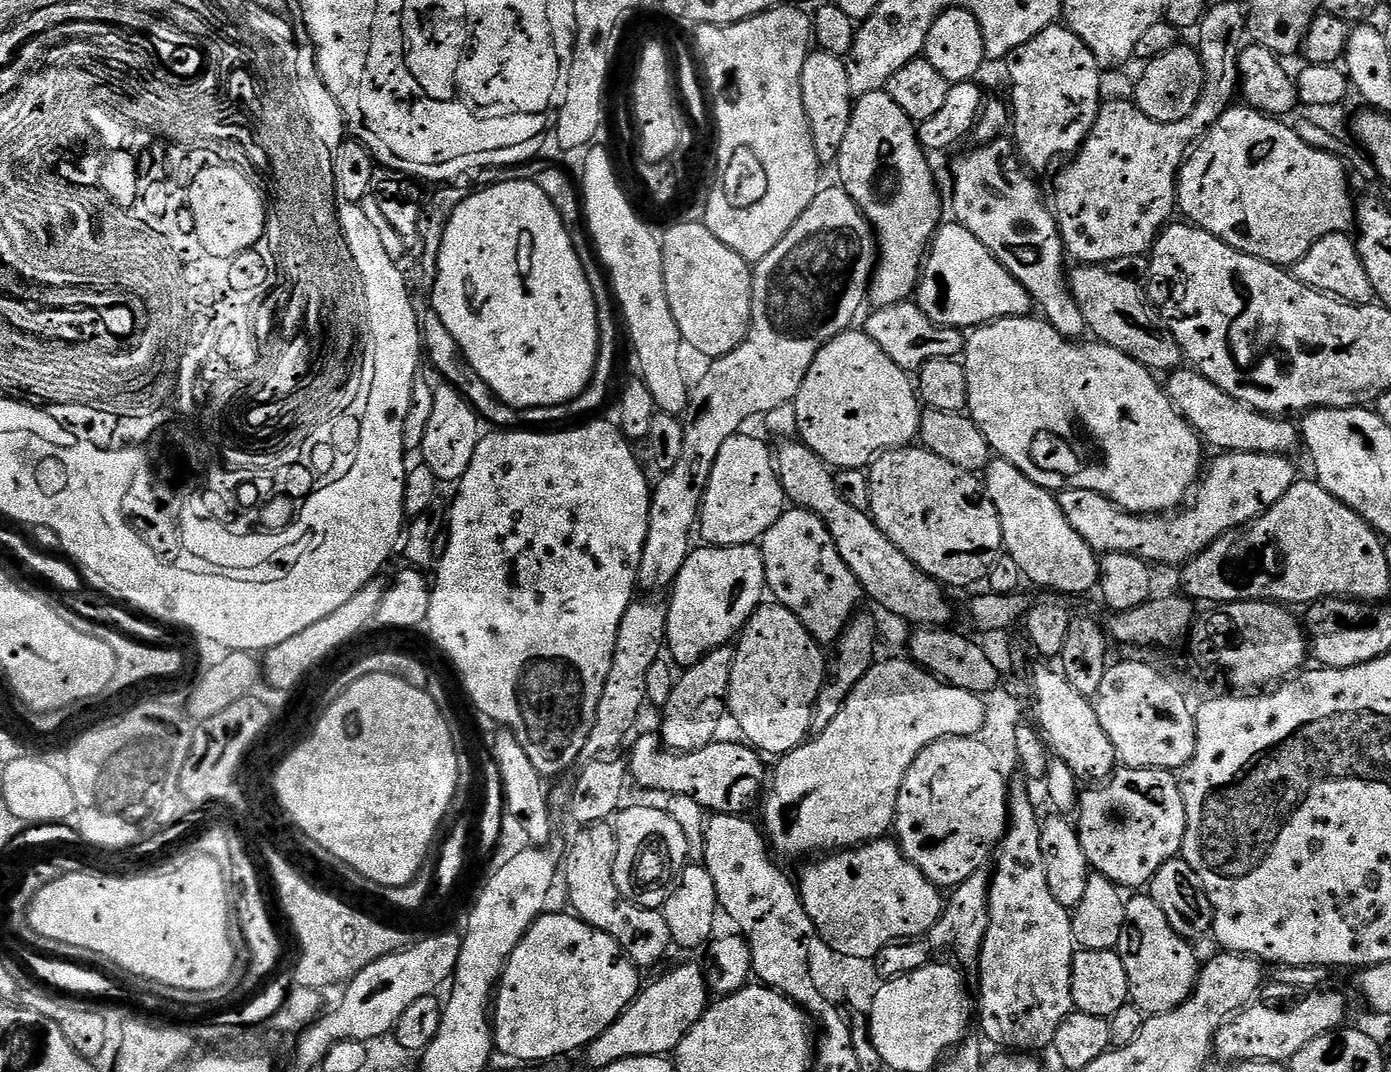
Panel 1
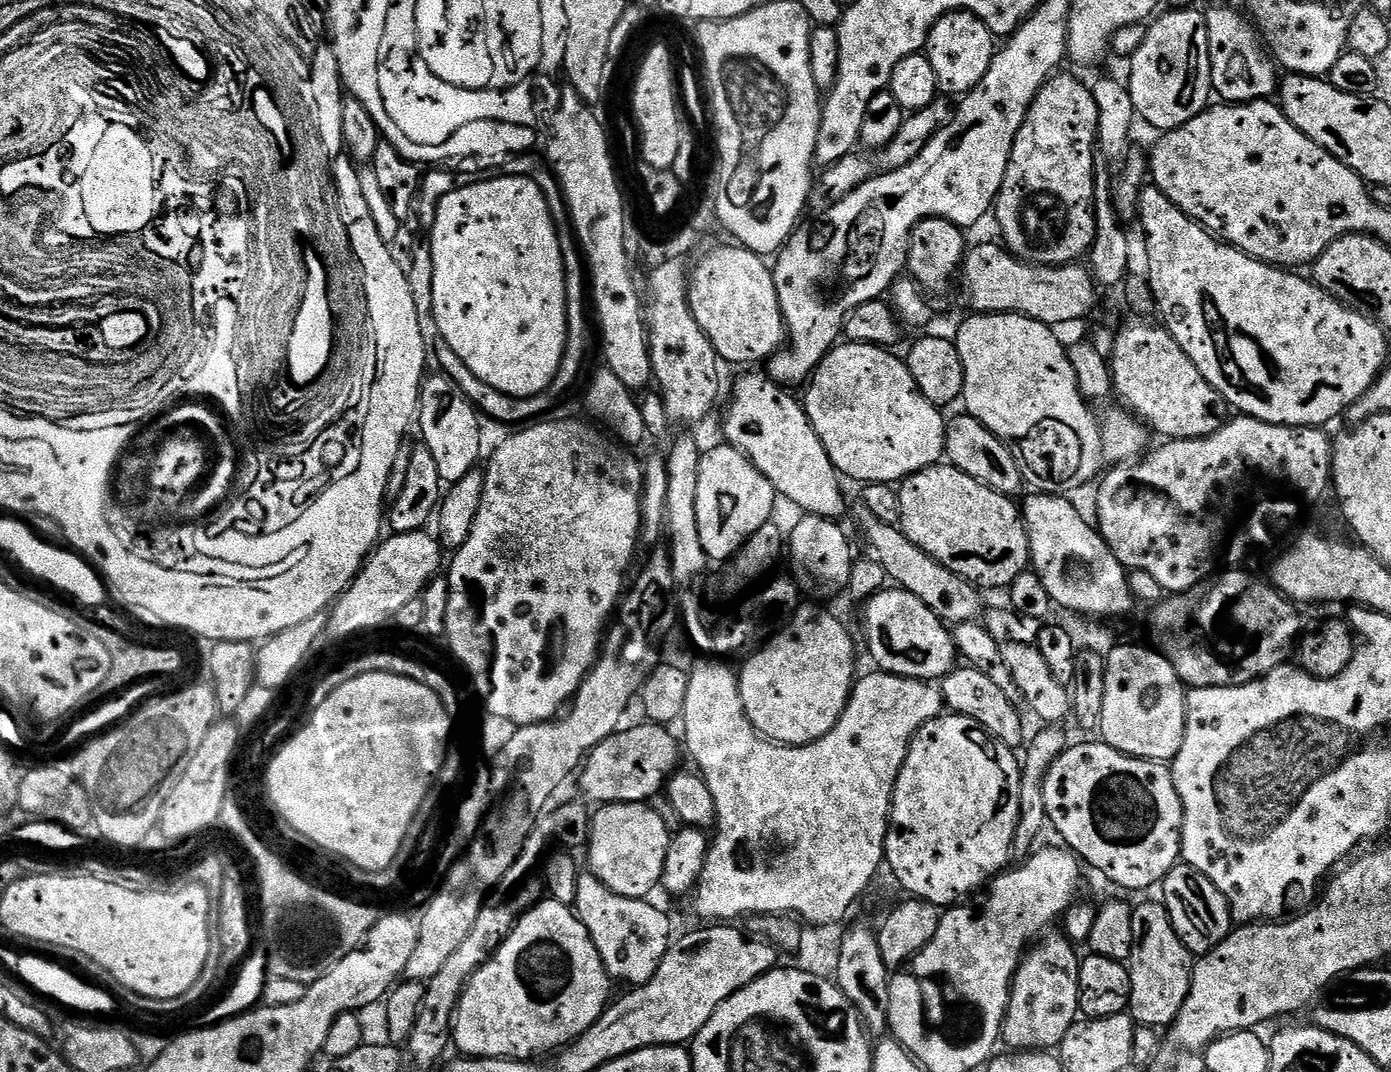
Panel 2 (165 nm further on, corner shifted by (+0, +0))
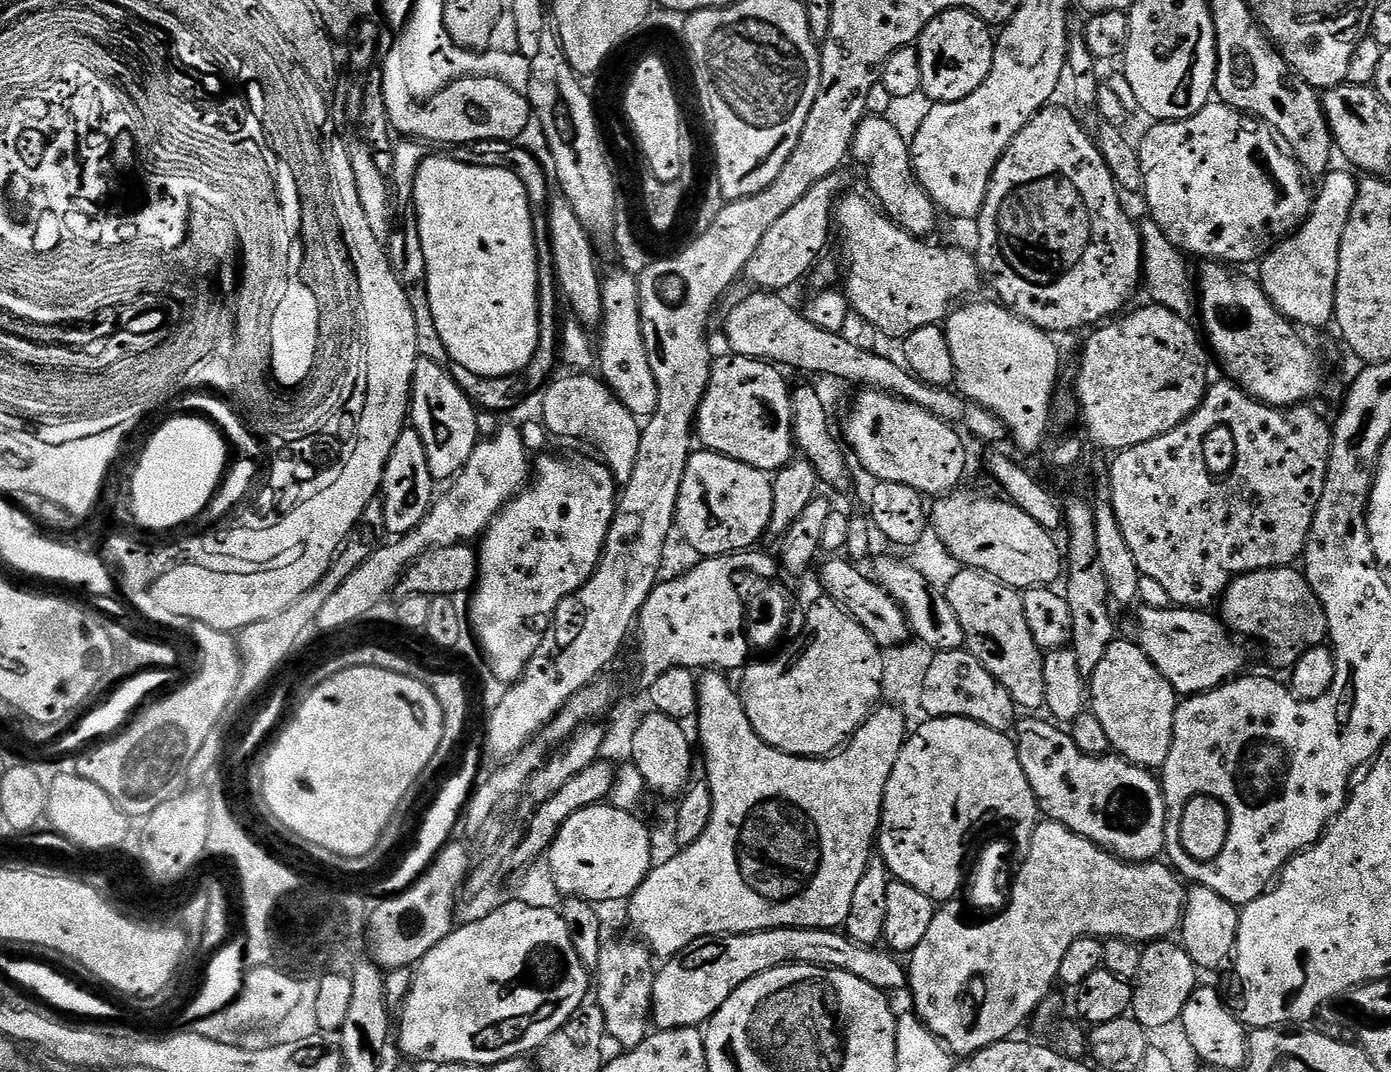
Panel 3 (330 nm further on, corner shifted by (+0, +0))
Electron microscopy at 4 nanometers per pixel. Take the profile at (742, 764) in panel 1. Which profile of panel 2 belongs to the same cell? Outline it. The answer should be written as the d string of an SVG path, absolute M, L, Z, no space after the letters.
M639 722L633 728L627 726L607 736L593 752L588 753L579 769L580 792L579 795L585 801L591 802L596 806L606 804L643 804L648 802L652 796L658 795L667 785L670 777L677 771L676 763L682 756L682 744L679 739L671 736L669 729L662 724L653 724L651 722Z

